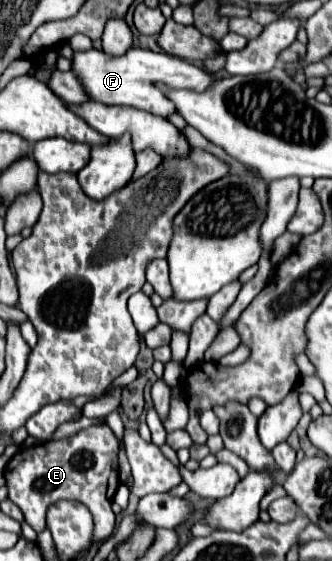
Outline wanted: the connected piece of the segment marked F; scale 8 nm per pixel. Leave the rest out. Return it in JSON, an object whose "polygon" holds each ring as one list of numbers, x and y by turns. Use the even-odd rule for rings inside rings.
{"polygon":[[95,47,87,51,75,51,71,61,71,71,75,71,77,79,81,79,83,89,91,95,93,101,101,101,105,105,131,105,135,109,143,109,159,117,167,117,169,113,175,111,175,107,155,87,157,81,163,81,169,87,187,87,195,91,205,91,213,83,213,77,205,73,205,69,191,65,185,59,165,53,155,53,141,47,131,47,125,55,119,57,107,55,103,49]]}

